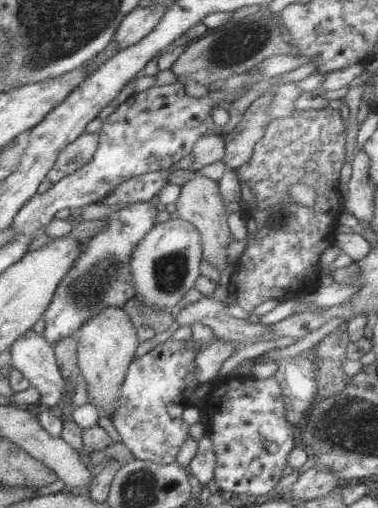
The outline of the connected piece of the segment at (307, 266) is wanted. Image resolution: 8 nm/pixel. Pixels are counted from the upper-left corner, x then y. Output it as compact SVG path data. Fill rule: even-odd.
M329 106L322 109L296 110L287 117L273 119L261 139L253 146L249 160L237 168L236 176L245 183L255 199L253 207L240 211L247 230L247 244L234 268L233 289L237 293L237 305L245 311L252 311L259 304L270 300L285 299L286 293L313 291L321 283L321 265L319 255L333 247L335 224L342 212L345 212L343 196L338 187L339 171L345 161L345 131L339 111ZM295 183L305 183L315 191L313 206L301 206L291 200L289 187Z

